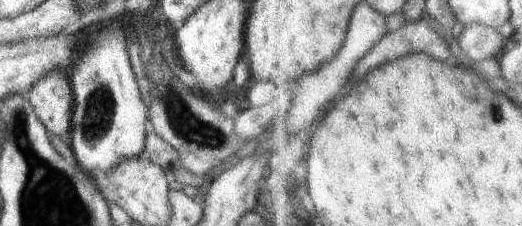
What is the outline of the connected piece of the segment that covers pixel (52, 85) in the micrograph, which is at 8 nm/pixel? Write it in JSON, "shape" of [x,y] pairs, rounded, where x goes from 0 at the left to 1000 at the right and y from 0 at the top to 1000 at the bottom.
{"shape":[[[98,314],[63,367],[52,434],[96,597],[117,606],[134,580],[142,429],[126,314]]]}

